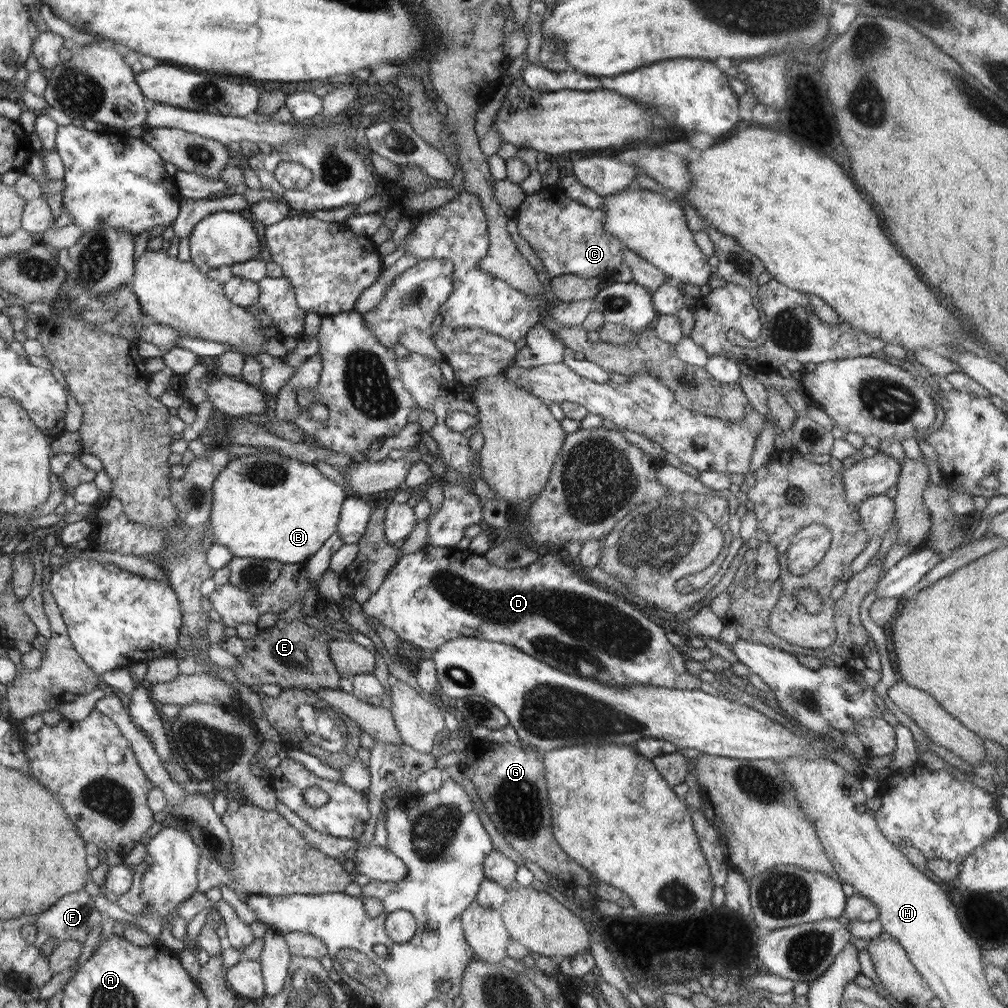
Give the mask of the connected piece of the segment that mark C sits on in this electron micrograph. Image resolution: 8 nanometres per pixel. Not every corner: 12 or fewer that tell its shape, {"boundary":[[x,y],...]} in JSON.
{"boundary":[[527,196],[518,233],[548,276],[609,278],[624,245],[601,208]]}

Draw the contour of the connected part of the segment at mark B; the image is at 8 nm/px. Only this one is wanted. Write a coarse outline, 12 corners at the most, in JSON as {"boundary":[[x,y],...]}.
{"boundary":[[270,452],[229,462],[209,522],[233,556],[304,563],[346,492]]}

